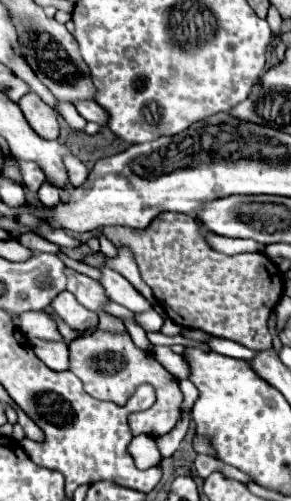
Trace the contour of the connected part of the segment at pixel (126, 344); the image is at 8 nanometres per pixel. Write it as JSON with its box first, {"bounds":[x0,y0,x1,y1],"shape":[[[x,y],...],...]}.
{"bounds":[70,329,182,437],"shape":[[[94,329],[88,335],[74,339],[70,345],[70,369],[82,381],[84,391],[100,401],[112,401],[116,405],[126,405],[132,397],[132,391],[142,385],[150,383],[156,389],[156,403],[140,413],[128,415],[128,425],[132,435],[150,435],[160,437],[174,429],[176,421],[180,419],[180,405],[182,405],[182,391],[178,387],[178,379],[172,377],[150,351],[138,349],[128,333],[112,333],[104,329]]]}

